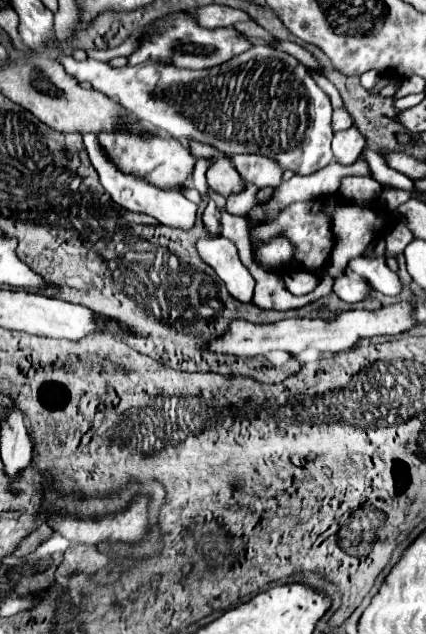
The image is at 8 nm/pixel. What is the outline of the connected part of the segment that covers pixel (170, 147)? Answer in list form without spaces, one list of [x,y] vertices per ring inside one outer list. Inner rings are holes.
[[[117,131],[117,133],[101,133],[101,135],[97,135],[97,139],[99,139],[101,147],[109,153],[109,157],[113,157],[113,161],[125,173],[145,177],[149,183],[153,183],[157,187],[173,189],[173,187],[181,185],[193,173],[193,167],[195,167],[195,159],[191,157],[189,149],[175,137],[165,137],[165,135],[149,137],[149,133]]]

